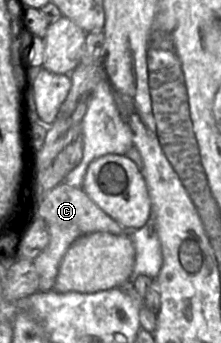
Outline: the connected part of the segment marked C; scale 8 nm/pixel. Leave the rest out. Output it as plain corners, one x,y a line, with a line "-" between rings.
62,182
62,183
58,184
56,187
54,187
52,190
50,190
46,194
45,198
39,203
39,206
38,206
38,215
37,216
43,218
43,220
45,221
45,223
46,223
46,225
48,227
48,232
49,232
49,244
48,244
48,246
33,261
34,265
36,267
36,270
38,272
38,275
39,275
39,291
50,291
50,290
53,290
53,287
54,287
54,284
55,284
55,281
56,281
56,277
57,277
57,273
58,273
58,269
59,269
59,265
60,265
60,263
61,263
61,261
62,261
65,253
69,249
69,247
79,237
84,236
86,234
94,233
94,232
108,232
108,233
112,233
112,234
123,234
124,232
132,232
132,231
126,231
119,223
117,223
114,219
112,219
109,215
107,215
102,209
100,209
89,198
89,196
86,194
86,192
83,190
83,188
72,187
72,186
66,184
65,182

